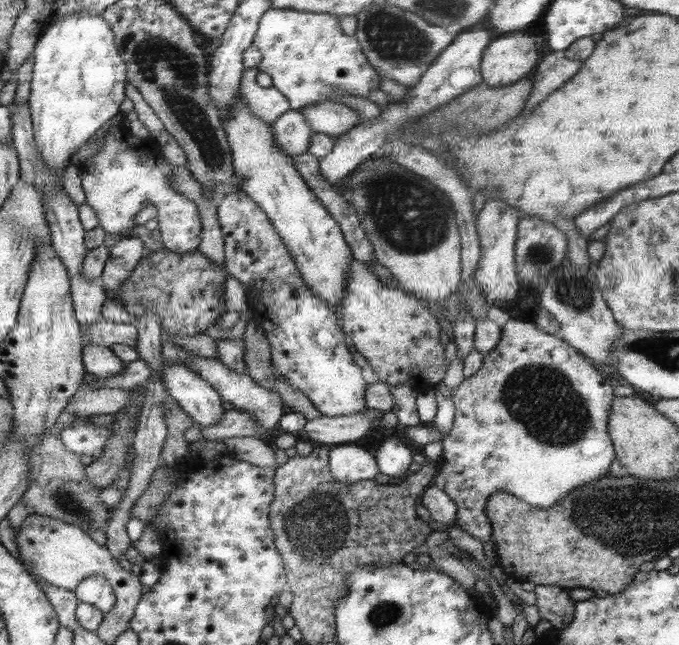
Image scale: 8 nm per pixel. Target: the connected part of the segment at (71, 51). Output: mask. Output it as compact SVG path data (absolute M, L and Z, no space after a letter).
M78 12L66 16L66 20L53 22L40 39L33 52L34 67L31 81L31 95L29 109L33 122L34 142L41 152L44 162L50 171L55 185L58 182L58 172L68 162L72 150L76 150L82 142L86 142L100 126L104 126L114 114L120 114L118 108L124 100L124 86L128 66L121 56L117 46L114 46L114 32L109 22L100 16L90 16Z

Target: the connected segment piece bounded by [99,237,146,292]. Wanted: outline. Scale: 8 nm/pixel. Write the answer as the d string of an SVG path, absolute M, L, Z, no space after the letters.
M126 237L109 248L108 260L104 264L99 283L106 292L116 292L130 276L137 262L146 254L145 244L140 238Z

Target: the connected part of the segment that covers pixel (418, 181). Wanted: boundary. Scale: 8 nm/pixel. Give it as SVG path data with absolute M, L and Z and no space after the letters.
M367 159L350 176L345 184L353 194L350 204L356 209L362 228L371 240L376 260L398 279L399 288L403 291L415 293L417 298L432 305L448 299L461 286L464 278L460 225L449 196L425 177L390 159Z

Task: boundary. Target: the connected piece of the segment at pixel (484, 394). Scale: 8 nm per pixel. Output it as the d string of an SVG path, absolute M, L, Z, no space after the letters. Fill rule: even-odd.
M510 319L502 326L501 342L493 348L492 351L484 355L482 366L478 372L464 377L461 385L453 392L452 398L455 404L454 424L450 432L441 441L443 449L440 456L441 471L437 472L434 483L442 490L450 499L456 503L458 507L458 528L468 532L475 539L485 543L490 541L493 535L493 524L490 522L489 514L486 514L486 507L490 496L497 492L512 493L513 496L520 497L526 504L536 506L536 508L552 508L554 504L558 504L556 500L562 500L562 496L566 496L572 488L600 480L600 475L605 475L610 472L610 464L616 458L616 451L609 436L609 412L612 411L613 396L612 384L605 379L605 376L600 376L598 370L592 366L592 362L588 361L577 349L568 347L564 339L560 335L551 335L550 333L542 332L537 328L534 321ZM568 347L569 357L564 362L552 362L552 350L554 348Z

